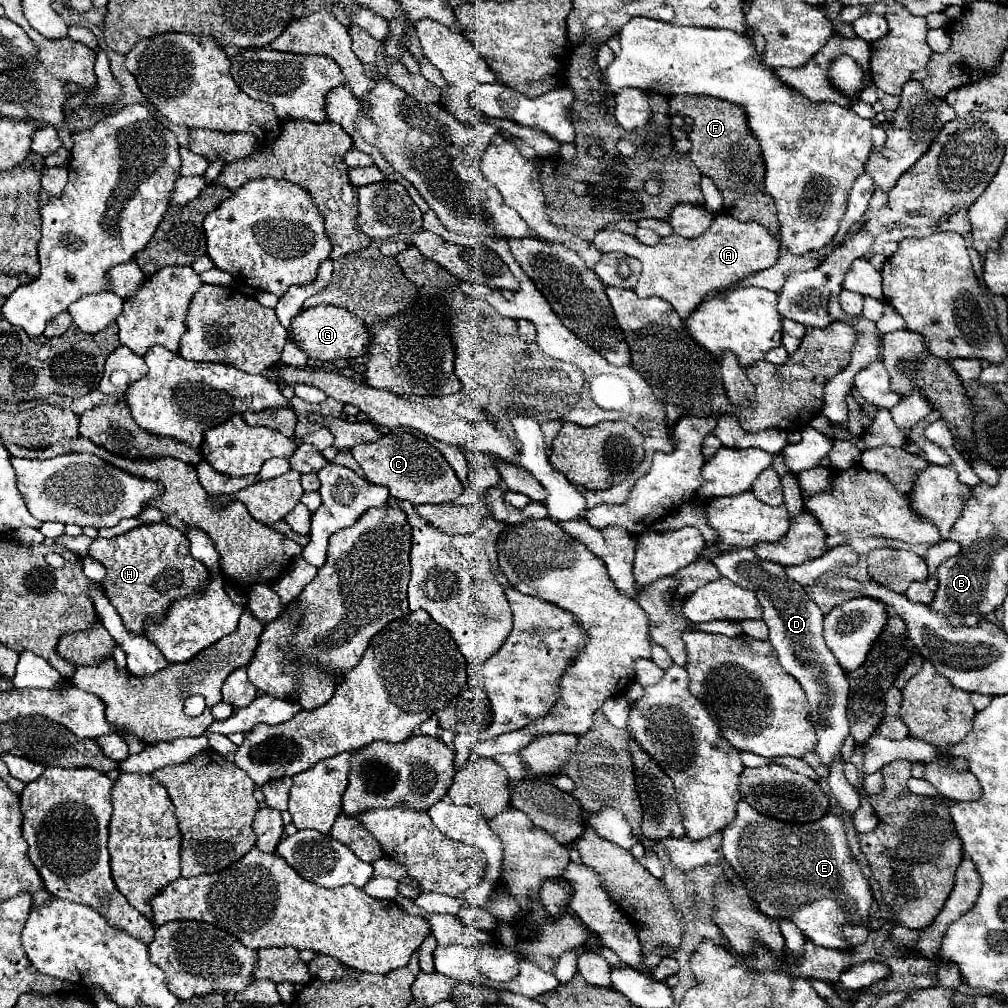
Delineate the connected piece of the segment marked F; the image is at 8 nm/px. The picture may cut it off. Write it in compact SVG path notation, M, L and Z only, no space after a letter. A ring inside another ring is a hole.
M673 95L669 97L669 107L693 119L689 131L693 147L689 153L701 175L709 177L723 195L723 211L739 221L757 221L763 227L767 227L771 235L779 235L775 203L771 201L771 195L767 195L763 189L763 157L757 139L751 135L747 127L745 113L733 103L713 99L707 95Z

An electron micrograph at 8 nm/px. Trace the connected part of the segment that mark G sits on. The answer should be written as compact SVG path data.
M319 305L301 311L291 325L291 337L311 359L319 361L361 357L367 353L367 347L371 345L371 331L365 325L365 321L355 317L353 313L347 313L347 309L333 305Z

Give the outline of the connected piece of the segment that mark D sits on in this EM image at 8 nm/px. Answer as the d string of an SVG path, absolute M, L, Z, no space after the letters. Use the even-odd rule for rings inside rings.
M737 549L737 551L731 551L731 553L723 553L717 559L713 559L713 565L719 569L719 573L723 577L733 581L735 585L747 587L747 589L751 589L751 591L755 591L759 595L759 601L763 605L763 621L769 627L769 643L777 651L781 667L799 681L799 685L803 687L803 691L805 691L805 695L809 699L811 723L813 723L817 739L819 739L819 743L815 747L815 753L819 755L823 765L829 765L839 755L843 739L849 735L849 721L847 721L849 681L847 681L845 671L837 663L835 655L829 651L829 647L825 645L825 641L821 637L821 633L823 633L823 613L821 613L821 609L809 599L809 595L805 593L805 589L799 583L791 581L785 575L785 567L783 565L777 565L773 561L765 561L765 559L757 557L753 553L753 549Z

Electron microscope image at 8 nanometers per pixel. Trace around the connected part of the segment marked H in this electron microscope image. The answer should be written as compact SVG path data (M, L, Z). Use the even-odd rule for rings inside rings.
M167 523L141 525L141 527L135 527L135 529L119 535L119 537L113 537L113 539L99 537L89 547L89 555L107 567L107 579L103 581L105 595L111 601L111 605L117 609L117 613L121 615L125 627L133 633L143 633L145 617L161 619L165 615L165 609L169 607L169 603L175 601L177 597L185 597L189 593L201 591L203 581L207 581L207 577L209 577L207 567L191 557L187 537L179 529L175 529Z

